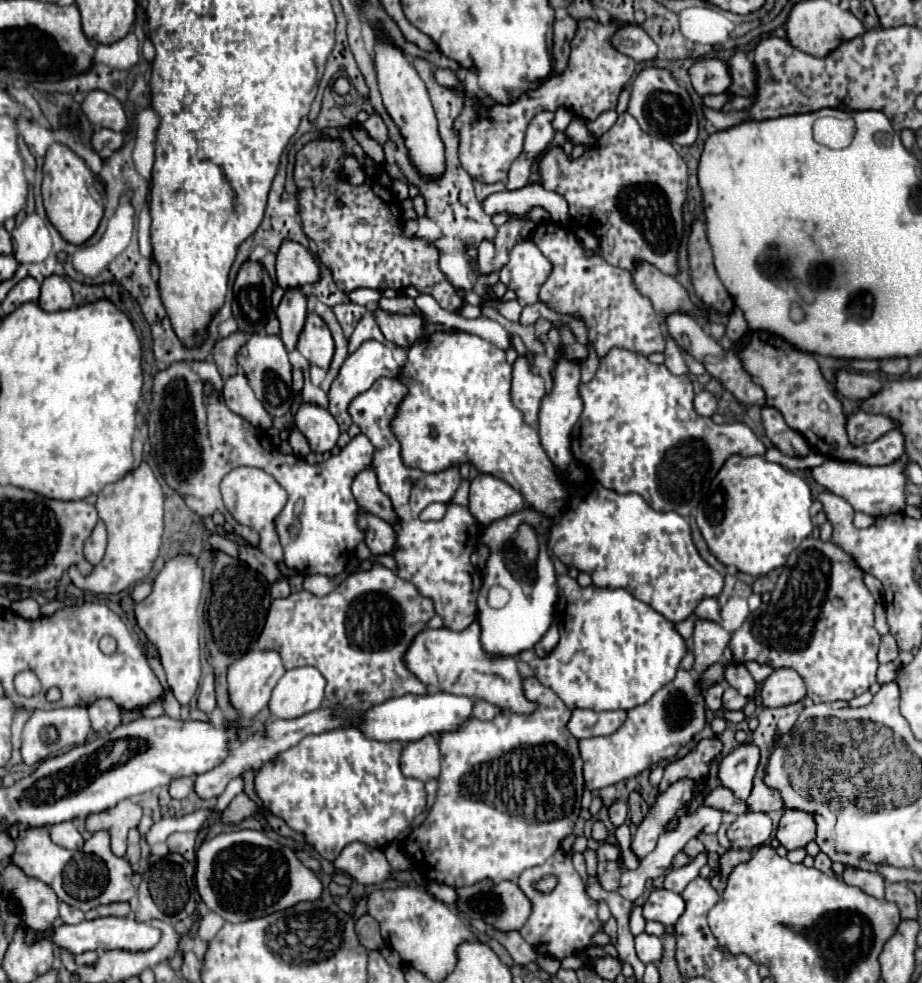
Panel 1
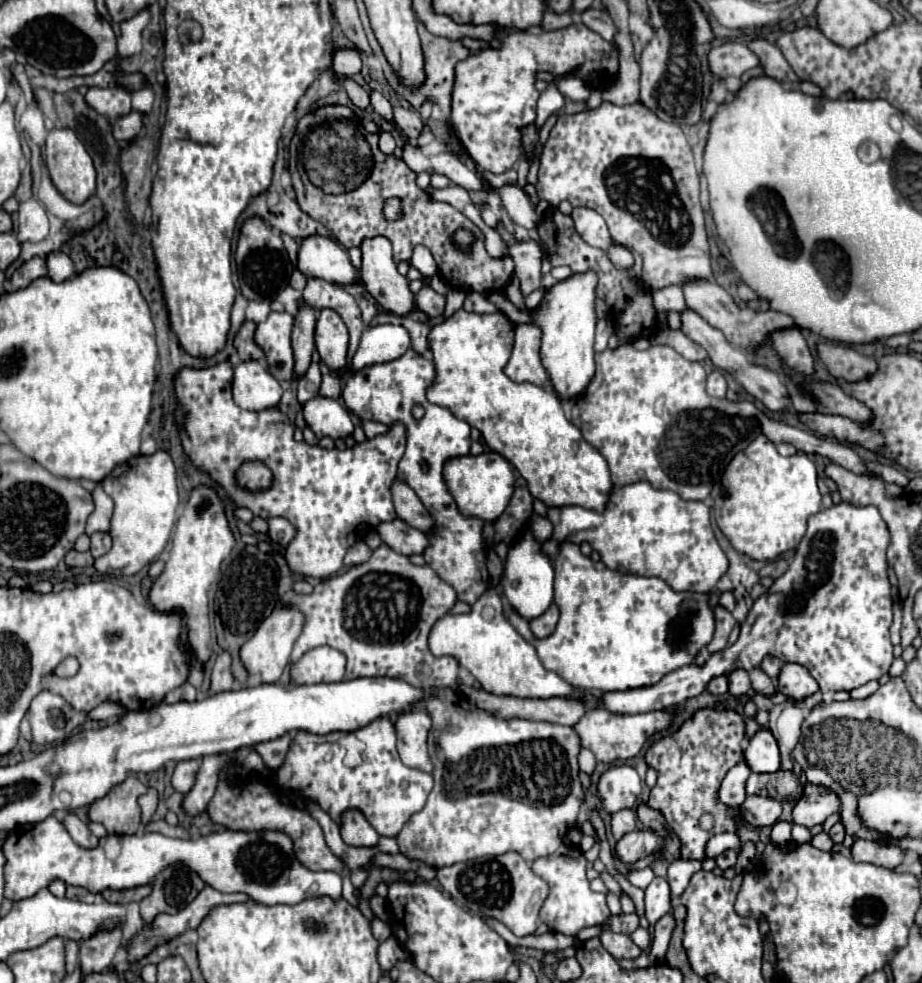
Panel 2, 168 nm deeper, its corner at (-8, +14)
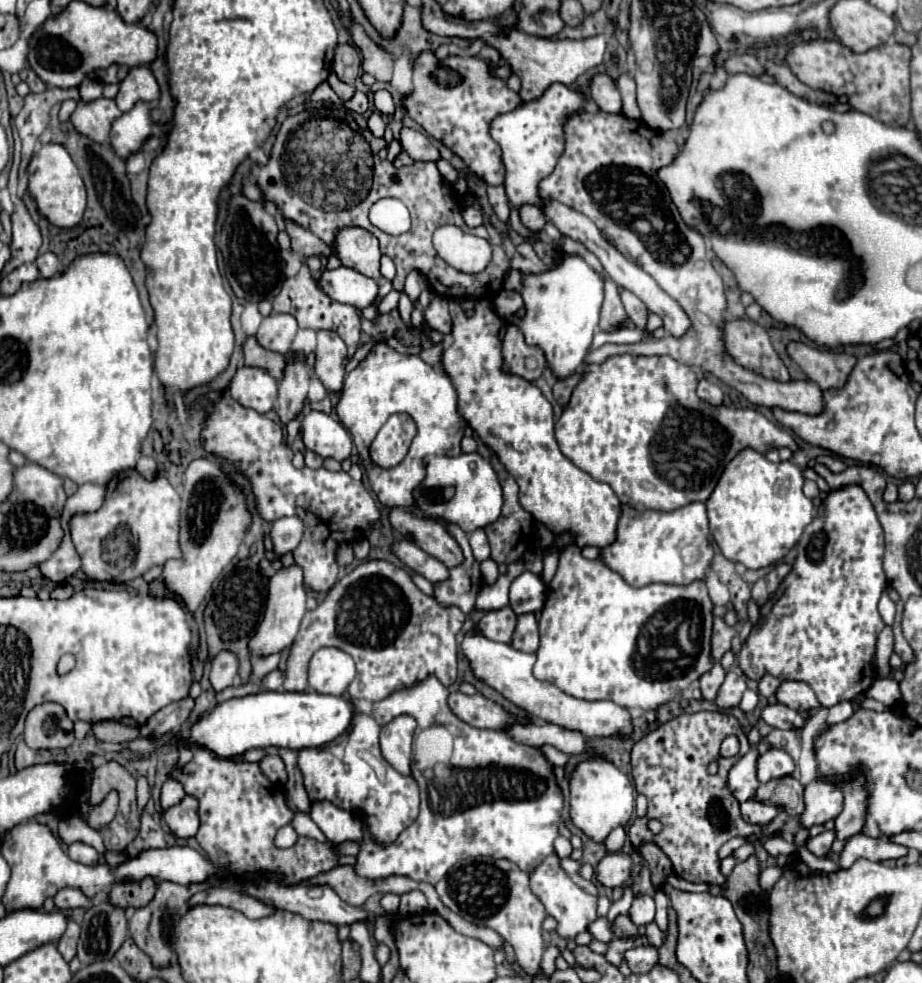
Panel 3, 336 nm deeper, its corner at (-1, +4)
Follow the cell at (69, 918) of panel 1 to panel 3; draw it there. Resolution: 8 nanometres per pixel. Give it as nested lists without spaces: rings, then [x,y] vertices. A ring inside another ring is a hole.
[[[63,888],[57,892],[55,896],[55,906],[59,910],[73,910],[73,908],[85,908],[89,902],[89,898],[79,892],[77,888]]]

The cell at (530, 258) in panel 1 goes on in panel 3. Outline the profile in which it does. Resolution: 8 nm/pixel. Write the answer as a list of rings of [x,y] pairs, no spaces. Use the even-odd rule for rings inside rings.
[[[509,292],[507,296],[497,296],[493,300],[493,308],[495,308],[495,312],[499,312],[499,316],[515,314],[521,306],[523,306],[523,298],[519,292]]]

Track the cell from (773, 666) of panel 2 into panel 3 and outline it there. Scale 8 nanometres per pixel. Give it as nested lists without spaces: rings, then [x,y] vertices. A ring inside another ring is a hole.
[[[765,674],[765,676],[759,680],[759,692],[761,692],[765,698],[769,698],[771,694],[775,694],[775,690],[779,688],[779,684],[781,684],[779,678],[775,678],[775,676],[771,676],[771,674]]]

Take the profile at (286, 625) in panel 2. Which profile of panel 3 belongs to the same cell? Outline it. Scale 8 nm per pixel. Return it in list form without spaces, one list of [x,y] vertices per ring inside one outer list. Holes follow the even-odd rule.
[[[289,566],[289,568],[281,568],[273,574],[273,578],[269,580],[269,598],[267,598],[267,612],[263,616],[263,622],[257,630],[257,634],[249,640],[249,652],[251,656],[271,656],[277,652],[283,652],[285,648],[289,648],[299,632],[301,620],[307,612],[305,608],[305,588],[303,588],[303,572],[299,566]]]

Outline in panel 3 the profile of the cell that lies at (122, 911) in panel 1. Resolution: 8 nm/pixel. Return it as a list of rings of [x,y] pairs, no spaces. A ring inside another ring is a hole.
[[[145,878],[141,882],[113,884],[109,892],[109,902],[117,908],[141,908],[149,904],[155,896],[155,880]]]

